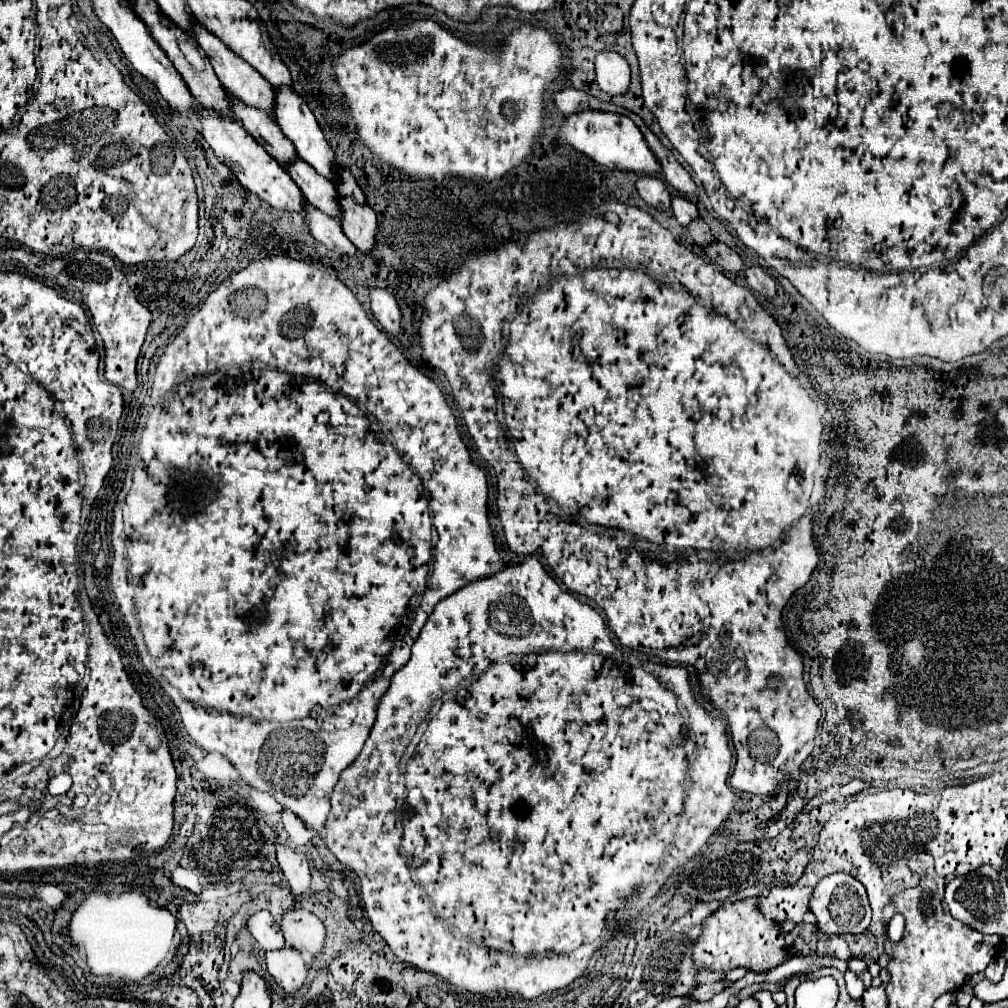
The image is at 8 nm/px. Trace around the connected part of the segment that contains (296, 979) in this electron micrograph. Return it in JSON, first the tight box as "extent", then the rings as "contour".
{"extent":[267,948,307,994],"contour":[[[293,948],[267,952],[267,972],[273,976],[275,984],[285,992],[293,994],[301,990],[307,978],[307,968],[301,954]]]}

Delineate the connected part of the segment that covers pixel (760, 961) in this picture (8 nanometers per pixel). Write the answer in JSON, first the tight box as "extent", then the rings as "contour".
{"extent":[693,900,787,970],"contour":[[[741,900],[735,904],[721,906],[705,922],[705,930],[693,948],[693,962],[699,970],[725,970],[747,966],[751,970],[771,970],[787,960],[785,934],[775,928],[771,920],[761,916],[757,900]]]}

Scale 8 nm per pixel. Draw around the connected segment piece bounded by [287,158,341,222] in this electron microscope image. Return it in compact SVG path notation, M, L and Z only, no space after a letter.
M297 158L289 168L287 168L289 176L295 180L295 184L303 190L307 202L321 210L323 214L329 214L329 218L337 218L341 222L341 202L339 202L339 194L337 188L331 180L321 178L321 174L317 174L307 162L303 162L301 158Z

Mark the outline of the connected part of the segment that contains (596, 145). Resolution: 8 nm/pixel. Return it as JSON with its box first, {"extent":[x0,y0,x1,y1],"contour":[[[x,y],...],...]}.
{"extent":[559,110,661,176],"contour":[[[595,110],[573,114],[563,122],[559,132],[559,142],[571,144],[575,150],[587,154],[591,160],[599,162],[601,166],[607,166],[609,170],[627,170],[637,174],[661,176],[661,164],[657,162],[657,158],[653,158],[653,152],[649,150],[641,130],[629,116],[595,112]]]}

